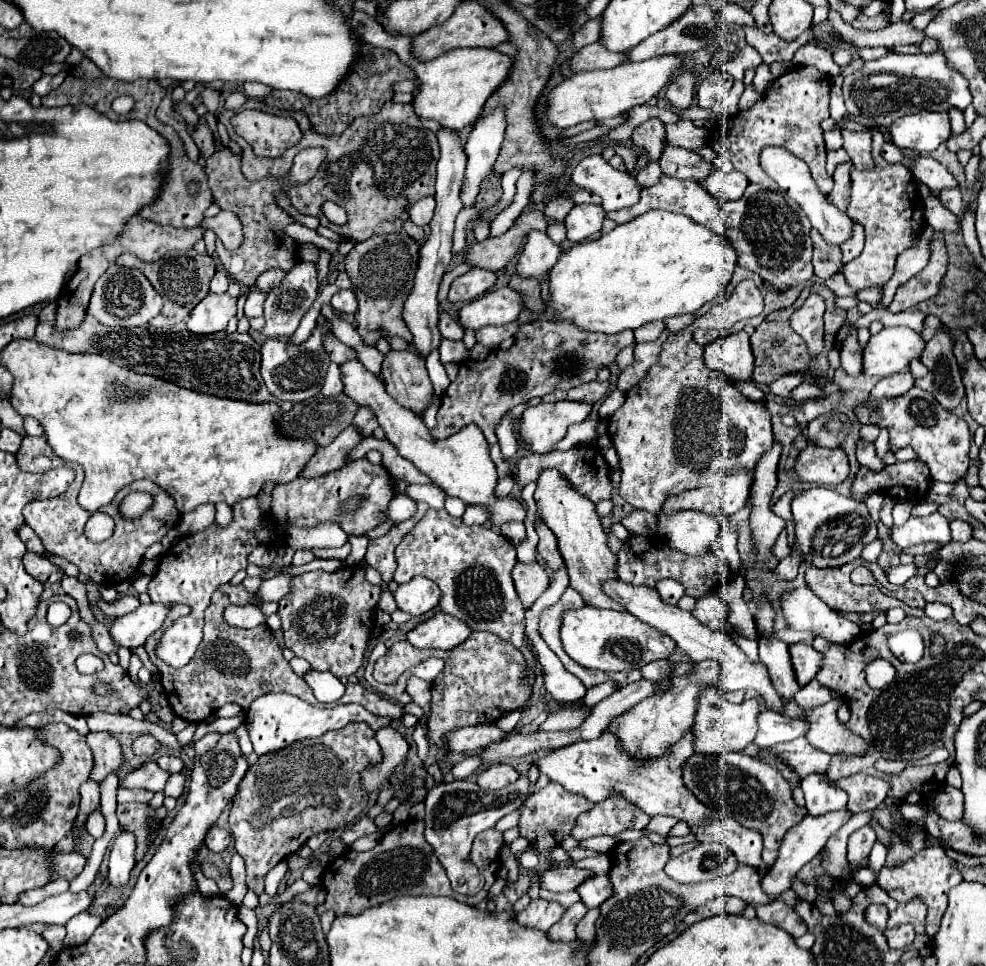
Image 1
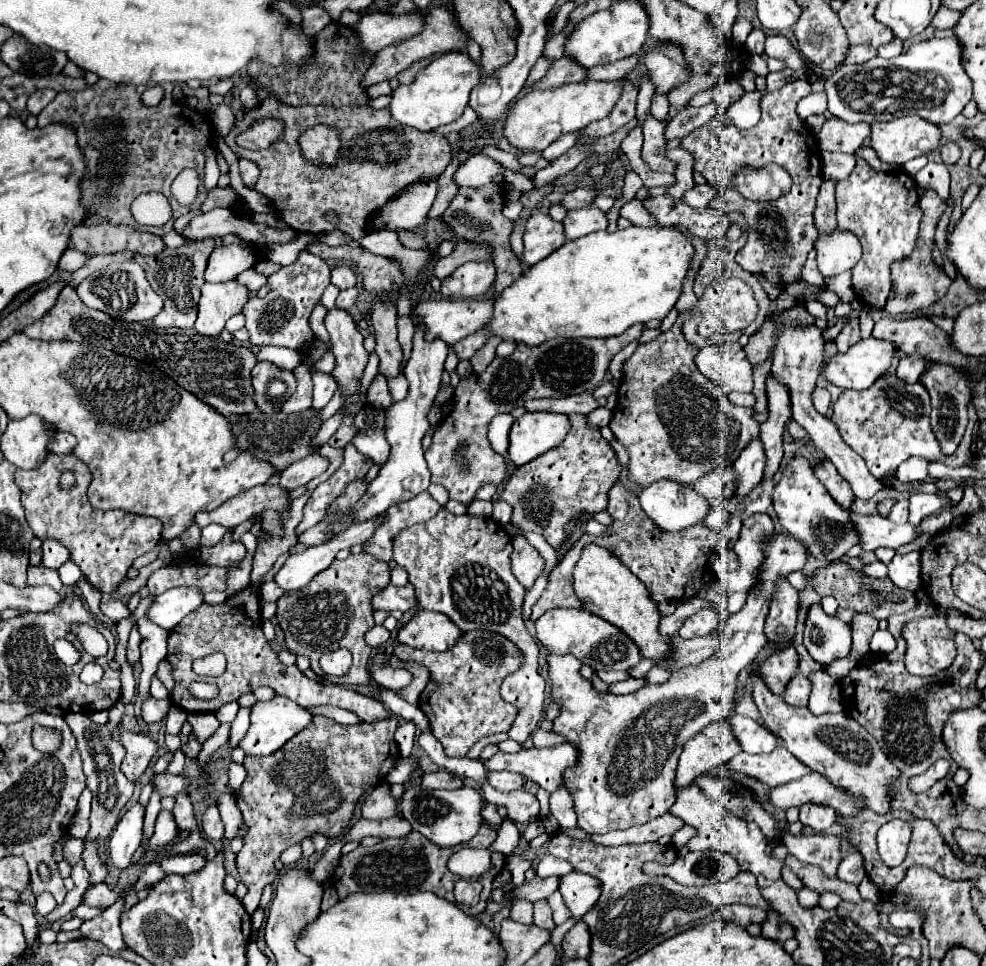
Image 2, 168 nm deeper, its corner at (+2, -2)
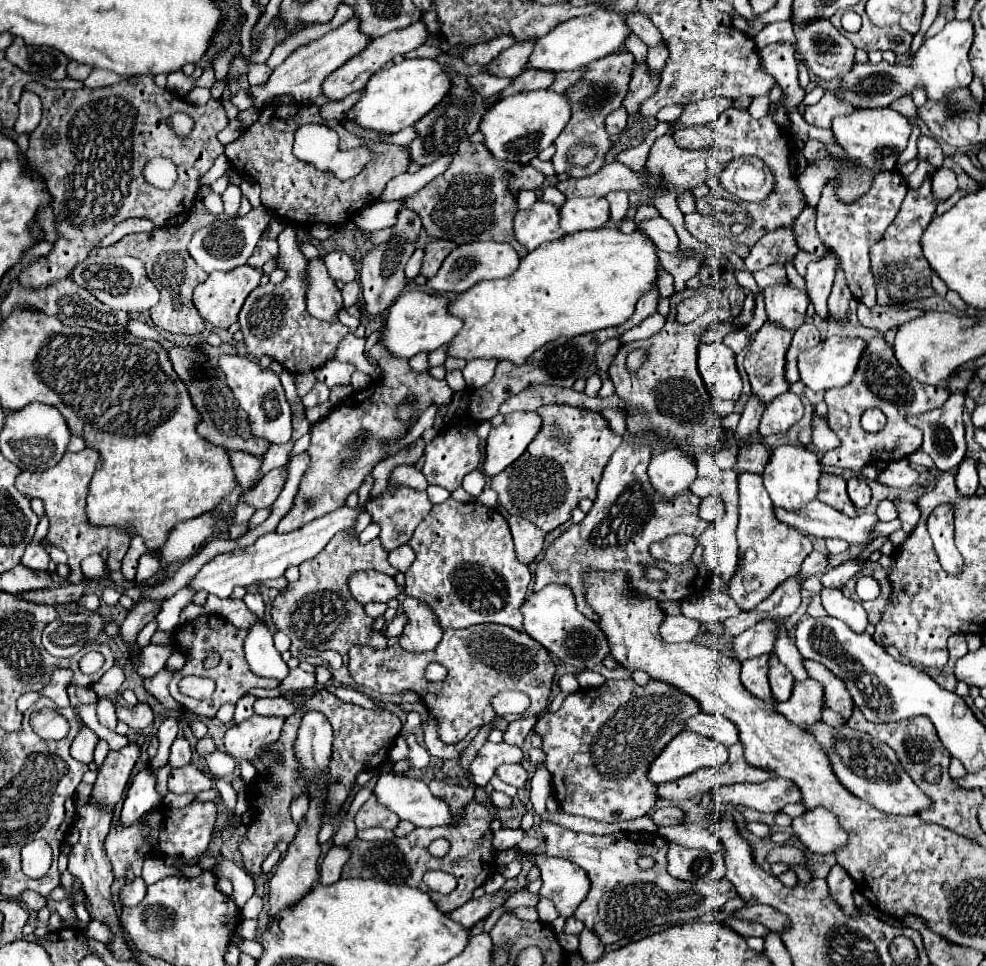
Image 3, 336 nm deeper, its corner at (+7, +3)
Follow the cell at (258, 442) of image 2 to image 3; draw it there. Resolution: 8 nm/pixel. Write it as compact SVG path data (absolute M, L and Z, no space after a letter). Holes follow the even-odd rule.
M218 379L194 381L188 387L188 391L194 401L194 407L202 413L202 423L198 425L198 433L204 439L208 439L214 445L220 445L224 449L230 449L230 451L246 451L258 459L264 457L264 453L270 449L272 443L266 441L264 437L254 437L250 433L250 419L246 417L246 411L238 407L238 401L234 399L226 381L218 381Z

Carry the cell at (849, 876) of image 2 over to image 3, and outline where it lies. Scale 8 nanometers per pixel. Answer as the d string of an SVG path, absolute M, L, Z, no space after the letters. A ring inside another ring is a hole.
M834 865L830 869L830 875L826 877L828 887L832 897L840 903L840 907L846 913L858 913L858 909L854 907L854 899L852 899L852 891L854 891L854 881L852 877L846 873L846 869L842 869L840 865Z

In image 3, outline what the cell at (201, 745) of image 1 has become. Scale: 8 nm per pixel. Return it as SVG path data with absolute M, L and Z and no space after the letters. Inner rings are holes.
M176 737L168 763L172 763L172 767L182 767L182 765L186 765L190 761L192 761L192 747L190 747L190 743L184 737Z

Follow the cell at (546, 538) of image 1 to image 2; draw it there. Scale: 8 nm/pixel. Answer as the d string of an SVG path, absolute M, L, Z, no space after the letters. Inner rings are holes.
M569 414L571 428L567 438L553 450L547 450L539 458L525 466L519 466L509 474L499 498L513 506L511 522L521 526L525 532L537 532L545 540L559 548L567 538L565 526L577 514L595 514L607 508L607 492L619 478L621 464L615 450L601 436L599 428L589 426L587 416Z

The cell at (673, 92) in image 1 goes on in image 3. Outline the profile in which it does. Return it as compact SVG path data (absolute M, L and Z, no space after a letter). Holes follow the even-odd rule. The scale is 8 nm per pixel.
M630 13L626 17L626 23L630 25L632 33L638 35L646 43L646 47L656 47L656 45L664 43L660 31L652 25L652 21L646 15L642 15L642 13Z

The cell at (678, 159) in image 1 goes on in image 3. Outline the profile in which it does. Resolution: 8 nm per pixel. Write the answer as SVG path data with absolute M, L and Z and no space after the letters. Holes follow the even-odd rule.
M636 65L634 73L632 73L632 81L630 81L630 91L624 101L624 109L628 111L630 117L640 115L642 101L646 101L648 97L652 97L658 91L658 81L660 81L658 77L652 77L648 73L648 67Z

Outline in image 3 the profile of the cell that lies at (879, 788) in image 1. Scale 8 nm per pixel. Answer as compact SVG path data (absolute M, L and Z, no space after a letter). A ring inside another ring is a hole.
M772 777L764 783L738 783L726 785L716 791L720 799L732 805L752 807L764 813L776 813L788 803L802 803L802 795L794 781L786 781L782 777Z

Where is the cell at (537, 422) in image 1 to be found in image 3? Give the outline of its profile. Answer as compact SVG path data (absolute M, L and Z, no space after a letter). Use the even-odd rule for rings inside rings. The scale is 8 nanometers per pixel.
M516 411L506 415L504 423L494 427L488 435L484 473L492 477L504 471L526 451L540 429L542 417L536 411Z

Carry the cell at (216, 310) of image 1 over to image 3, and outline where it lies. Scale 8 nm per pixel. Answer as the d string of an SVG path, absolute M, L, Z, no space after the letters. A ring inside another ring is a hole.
M250 265L236 267L236 269L228 271L228 273L214 271L214 273L208 275L208 279L204 283L196 285L194 305L196 305L198 313L202 315L202 319L206 323L210 323L212 327L218 327L218 329L228 329L238 319L238 313L242 309L244 299L250 295L250 291L256 289L256 285L260 283L260 277L262 277L262 271L254 269Z

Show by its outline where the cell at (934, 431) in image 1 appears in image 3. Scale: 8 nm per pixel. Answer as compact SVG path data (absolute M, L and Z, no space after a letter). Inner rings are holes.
M872 339L868 341L866 353L860 359L858 371L854 379L842 387L842 389L830 389L824 395L824 401L828 405L828 423L830 429L838 435L842 445L838 449L832 449L830 453L824 453L820 459L824 465L834 465L842 469L850 469L854 473L860 473L866 465L876 463L876 461L898 461L906 459L910 453L918 451L922 445L922 433L908 425L906 417L908 415L918 415L924 411L930 411L932 407L940 407L948 399L948 391L940 385L932 385L932 393L928 385L918 383L910 379L902 367L898 365L892 347L886 345L884 339ZM868 407L878 407L886 415L886 427L878 433L866 433L860 427L860 415Z

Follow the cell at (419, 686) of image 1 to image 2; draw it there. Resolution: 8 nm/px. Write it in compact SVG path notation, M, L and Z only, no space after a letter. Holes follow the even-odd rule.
M383 650L373 656L371 674L373 674L375 682L379 682L381 686L387 686L391 690L399 690L399 688L407 686L412 679L411 673L407 670L393 670L389 666L389 660Z

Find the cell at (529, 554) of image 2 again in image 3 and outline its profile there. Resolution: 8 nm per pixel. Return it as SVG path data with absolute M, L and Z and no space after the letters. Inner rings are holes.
M510 517L510 531L514 537L514 545L516 545L516 555L522 563L530 565L536 561L536 557L542 551L542 543L544 543L544 533L530 521L522 519L522 517Z

